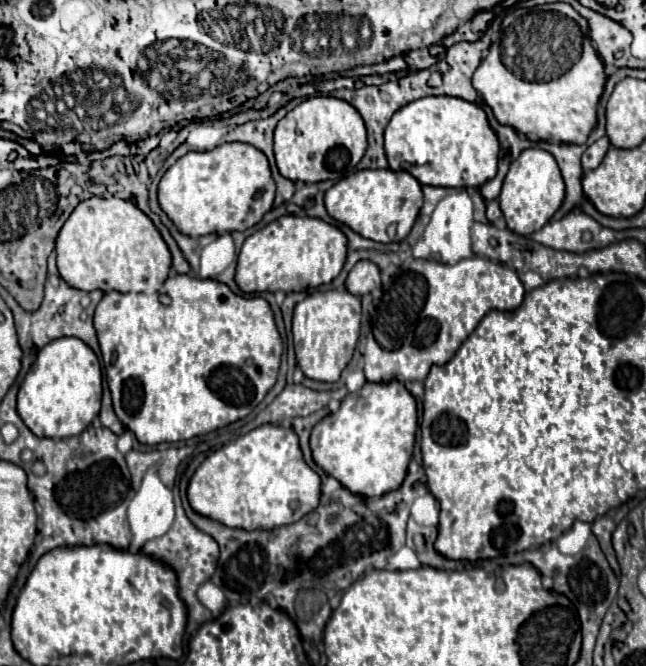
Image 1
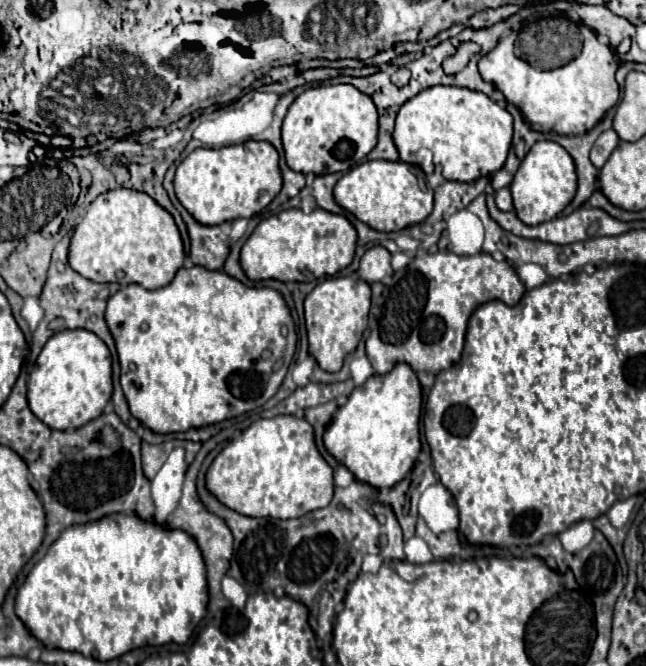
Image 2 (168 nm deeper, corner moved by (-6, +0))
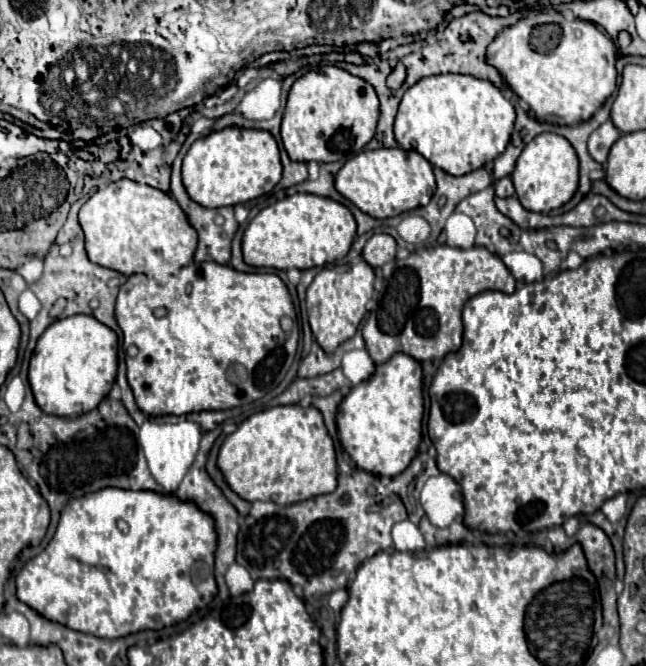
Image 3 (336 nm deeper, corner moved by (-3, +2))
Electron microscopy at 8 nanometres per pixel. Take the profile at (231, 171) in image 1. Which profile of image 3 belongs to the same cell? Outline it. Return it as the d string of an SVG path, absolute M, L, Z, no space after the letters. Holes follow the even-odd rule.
M225 127L197 139L183 159L183 183L193 201L203 207L227 207L269 193L281 179L277 141L263 129Z

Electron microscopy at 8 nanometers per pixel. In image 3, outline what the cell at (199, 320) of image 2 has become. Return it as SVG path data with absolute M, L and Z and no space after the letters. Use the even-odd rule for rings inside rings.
M215 261L189 263L169 287L147 281L139 273L131 275L119 289L115 315L123 331L123 347L137 347L137 355L127 357L127 379L139 409L151 417L217 411L251 403L283 381L299 343L293 299L279 275L241 273L231 265L217 265ZM159 307L167 307L169 313L155 317Z

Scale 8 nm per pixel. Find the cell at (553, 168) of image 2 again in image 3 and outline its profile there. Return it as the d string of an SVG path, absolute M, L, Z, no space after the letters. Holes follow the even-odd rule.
M541 133L521 151L517 165L511 173L515 193L521 205L529 211L549 213L565 205L577 191L579 185L579 159L573 145L557 133Z

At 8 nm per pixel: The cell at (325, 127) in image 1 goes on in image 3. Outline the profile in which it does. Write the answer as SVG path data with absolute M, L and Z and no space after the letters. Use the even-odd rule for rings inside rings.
M325 65L301 75L287 97L281 139L293 161L345 161L363 151L373 139L379 119L379 99L371 83L335 65Z

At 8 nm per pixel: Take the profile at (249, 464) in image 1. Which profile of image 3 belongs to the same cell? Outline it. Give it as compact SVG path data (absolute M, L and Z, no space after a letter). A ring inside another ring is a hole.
M277 405L259 413L253 413L245 419L239 429L227 435L221 445L217 465L223 471L231 489L245 501L273 501L277 505L299 503L323 493L331 493L337 487L337 461L335 445L327 433L319 409L301 407L301 405Z

